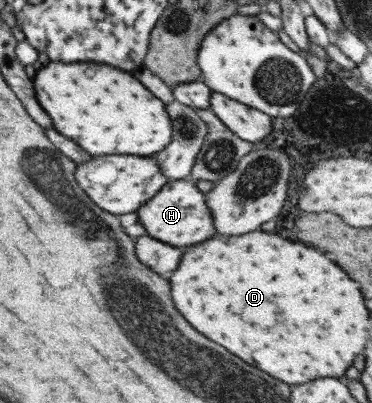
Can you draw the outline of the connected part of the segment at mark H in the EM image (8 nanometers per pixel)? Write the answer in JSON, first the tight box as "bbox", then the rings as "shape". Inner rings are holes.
{"bbox":[137,178,215,246],"shape":[[[185,178],[169,181],[163,187],[137,210],[139,222],[149,236],[165,240],[171,246],[193,246],[215,234],[213,216],[205,204],[205,194],[197,187],[196,180]]]}

